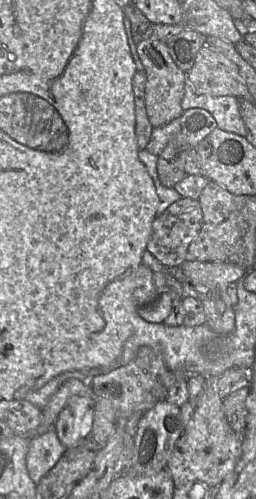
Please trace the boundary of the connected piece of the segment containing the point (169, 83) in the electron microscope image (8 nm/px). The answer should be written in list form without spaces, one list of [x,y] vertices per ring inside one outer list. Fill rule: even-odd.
[[[155,36],[136,44],[136,50],[146,76],[145,106],[148,119],[153,128],[164,126],[179,118],[183,113],[181,100],[184,96],[186,73],[174,63],[167,45]]]

